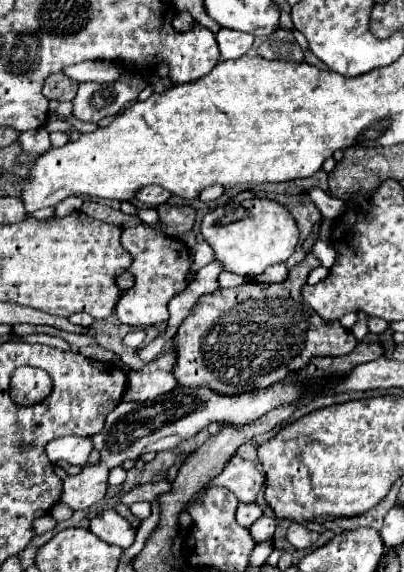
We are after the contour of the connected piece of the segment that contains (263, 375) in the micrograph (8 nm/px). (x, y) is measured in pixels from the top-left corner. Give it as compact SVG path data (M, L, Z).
M307 252L281 284L249 282L201 296L173 338L177 344L179 384L189 388L207 386L217 394L241 394L287 378L291 372L305 368L313 356L349 354L357 346L355 336L337 320L325 322L301 300L301 286L307 282L309 272L319 266L321 260Z

